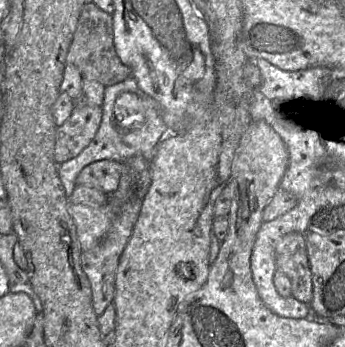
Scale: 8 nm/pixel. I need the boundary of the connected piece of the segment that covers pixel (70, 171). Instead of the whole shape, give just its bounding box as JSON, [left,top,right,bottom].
[57,77,168,198]

